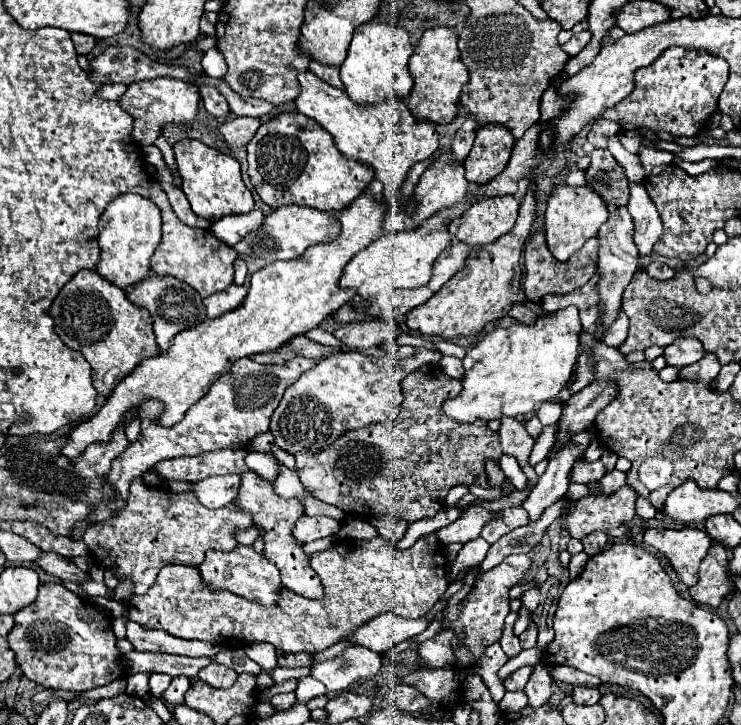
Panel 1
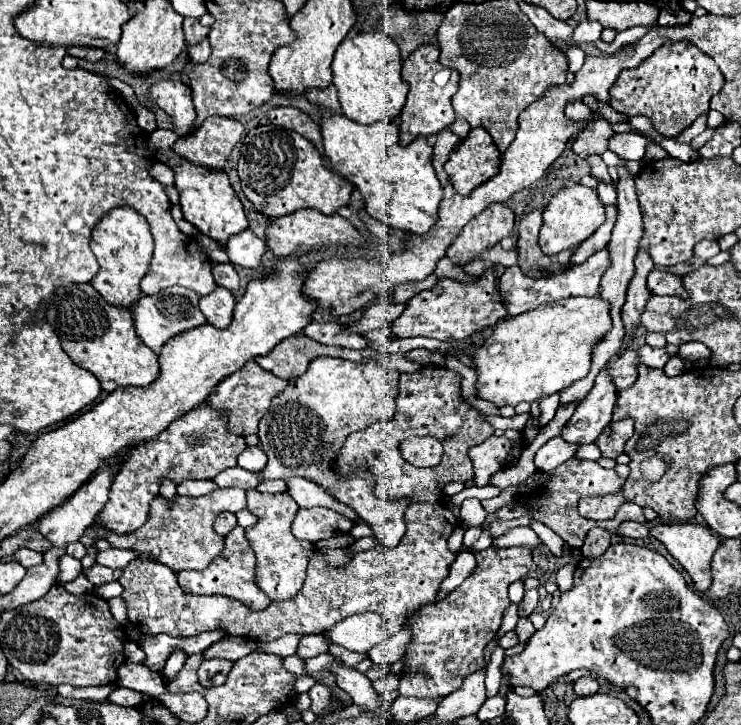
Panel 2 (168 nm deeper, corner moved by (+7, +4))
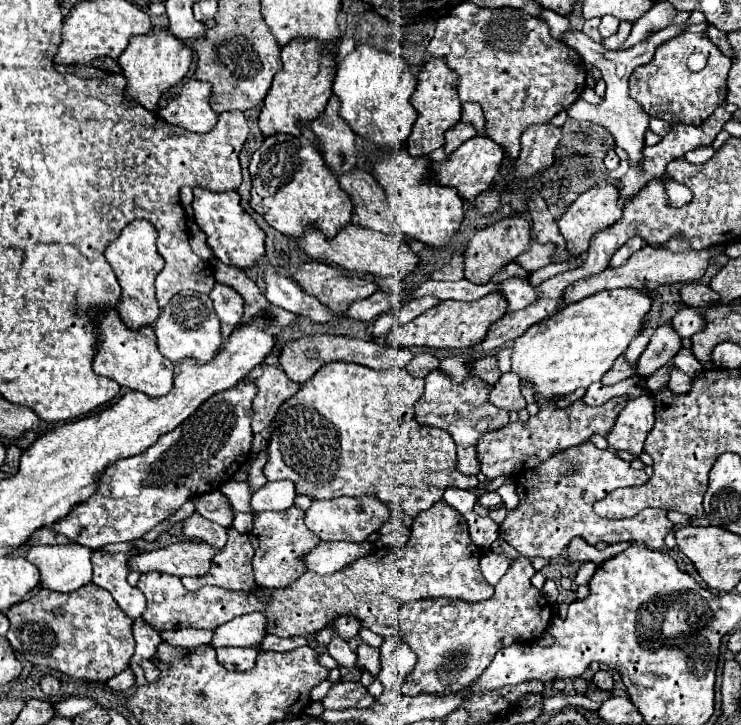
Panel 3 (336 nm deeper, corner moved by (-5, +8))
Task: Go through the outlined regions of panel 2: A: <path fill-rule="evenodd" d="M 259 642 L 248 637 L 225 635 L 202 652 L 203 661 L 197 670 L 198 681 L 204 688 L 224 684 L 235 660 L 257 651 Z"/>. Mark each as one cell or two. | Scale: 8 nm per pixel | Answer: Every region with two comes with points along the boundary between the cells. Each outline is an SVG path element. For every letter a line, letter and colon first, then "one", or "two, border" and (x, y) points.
A: two, border (203, 660), (212, 657), (223, 657), (229, 659), (232, 663)

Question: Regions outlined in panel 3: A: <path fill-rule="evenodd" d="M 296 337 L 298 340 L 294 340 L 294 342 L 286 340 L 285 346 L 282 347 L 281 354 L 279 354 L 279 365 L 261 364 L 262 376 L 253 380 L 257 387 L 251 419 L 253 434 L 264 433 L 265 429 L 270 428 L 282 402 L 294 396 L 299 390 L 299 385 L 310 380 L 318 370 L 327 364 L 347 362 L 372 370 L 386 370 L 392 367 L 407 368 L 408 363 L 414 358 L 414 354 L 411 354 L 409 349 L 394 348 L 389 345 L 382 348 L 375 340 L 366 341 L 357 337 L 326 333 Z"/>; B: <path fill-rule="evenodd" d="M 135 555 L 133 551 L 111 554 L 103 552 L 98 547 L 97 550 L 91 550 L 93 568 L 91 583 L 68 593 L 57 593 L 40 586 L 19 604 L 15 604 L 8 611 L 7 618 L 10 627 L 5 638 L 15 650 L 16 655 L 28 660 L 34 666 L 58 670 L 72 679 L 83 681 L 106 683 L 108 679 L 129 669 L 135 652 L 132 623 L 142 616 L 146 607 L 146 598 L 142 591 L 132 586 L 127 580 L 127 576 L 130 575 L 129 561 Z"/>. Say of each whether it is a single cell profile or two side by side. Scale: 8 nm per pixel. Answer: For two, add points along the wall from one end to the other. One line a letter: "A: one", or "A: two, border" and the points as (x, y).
A: two, border (279, 365), (290, 379), (299, 384)
B: two, border (91, 583), (96, 583), (105, 589), (132, 621)

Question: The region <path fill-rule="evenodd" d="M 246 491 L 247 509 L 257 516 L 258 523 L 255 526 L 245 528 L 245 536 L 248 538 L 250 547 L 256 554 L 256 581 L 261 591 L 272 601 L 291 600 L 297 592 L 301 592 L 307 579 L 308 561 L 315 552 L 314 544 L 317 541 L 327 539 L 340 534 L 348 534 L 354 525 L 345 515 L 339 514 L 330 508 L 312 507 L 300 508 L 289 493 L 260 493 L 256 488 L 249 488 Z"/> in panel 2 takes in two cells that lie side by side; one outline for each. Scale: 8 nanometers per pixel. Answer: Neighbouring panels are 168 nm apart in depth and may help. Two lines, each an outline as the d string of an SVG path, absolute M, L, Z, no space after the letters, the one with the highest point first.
M256 488L245 491L247 509L259 519L255 526L245 528L245 536L256 554L257 584L272 601L291 600L304 587L308 561L315 552L312 542L299 540L291 532L292 521L300 506L289 493L260 493Z
M300 508L292 521L291 532L299 540L308 540L315 544L332 536L348 534L354 523L330 508Z

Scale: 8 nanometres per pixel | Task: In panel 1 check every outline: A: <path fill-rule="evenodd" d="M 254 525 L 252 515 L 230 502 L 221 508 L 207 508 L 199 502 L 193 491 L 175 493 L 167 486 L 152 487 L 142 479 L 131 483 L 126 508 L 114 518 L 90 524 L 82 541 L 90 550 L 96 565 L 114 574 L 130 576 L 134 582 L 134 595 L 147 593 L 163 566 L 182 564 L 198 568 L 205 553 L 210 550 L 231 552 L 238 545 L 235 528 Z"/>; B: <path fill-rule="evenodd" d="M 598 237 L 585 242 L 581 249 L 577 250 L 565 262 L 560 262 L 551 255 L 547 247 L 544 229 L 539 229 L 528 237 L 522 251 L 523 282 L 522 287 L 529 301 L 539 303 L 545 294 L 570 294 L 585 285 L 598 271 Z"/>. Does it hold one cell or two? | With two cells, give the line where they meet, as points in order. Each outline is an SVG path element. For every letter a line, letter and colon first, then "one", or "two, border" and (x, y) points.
A: one
B: one

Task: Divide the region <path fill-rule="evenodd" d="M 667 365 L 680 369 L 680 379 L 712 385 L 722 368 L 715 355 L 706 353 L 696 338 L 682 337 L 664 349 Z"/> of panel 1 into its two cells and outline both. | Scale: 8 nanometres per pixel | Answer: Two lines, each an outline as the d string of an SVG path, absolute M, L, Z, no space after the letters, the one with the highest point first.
M682 337L682 339L675 340L674 344L666 346L662 355L666 358L667 365L680 369L695 364L705 354L705 348L703 344L699 343L699 340Z
M706 353L701 360L680 368L680 379L692 380L706 385L712 385L719 370L722 368L719 360L716 359L715 355Z

